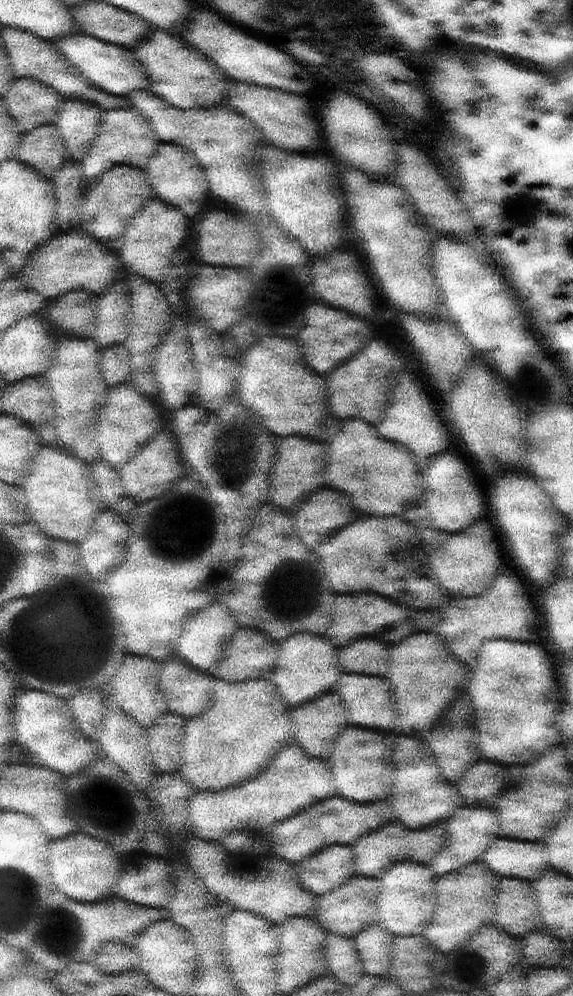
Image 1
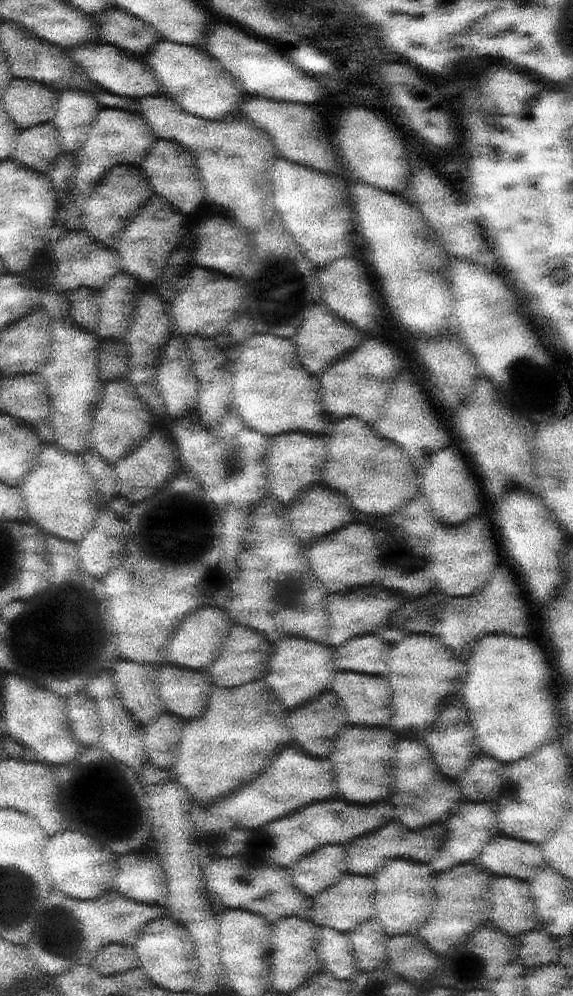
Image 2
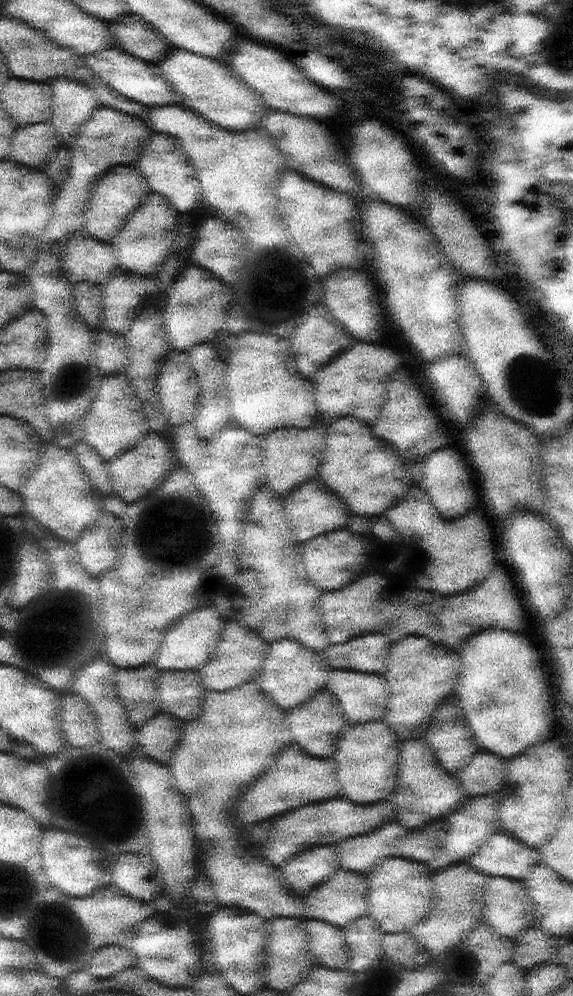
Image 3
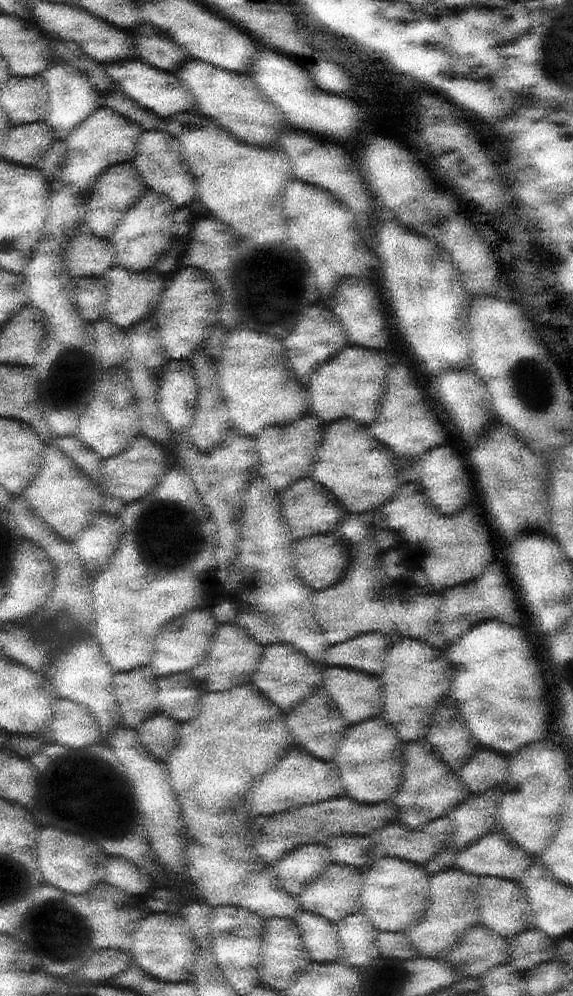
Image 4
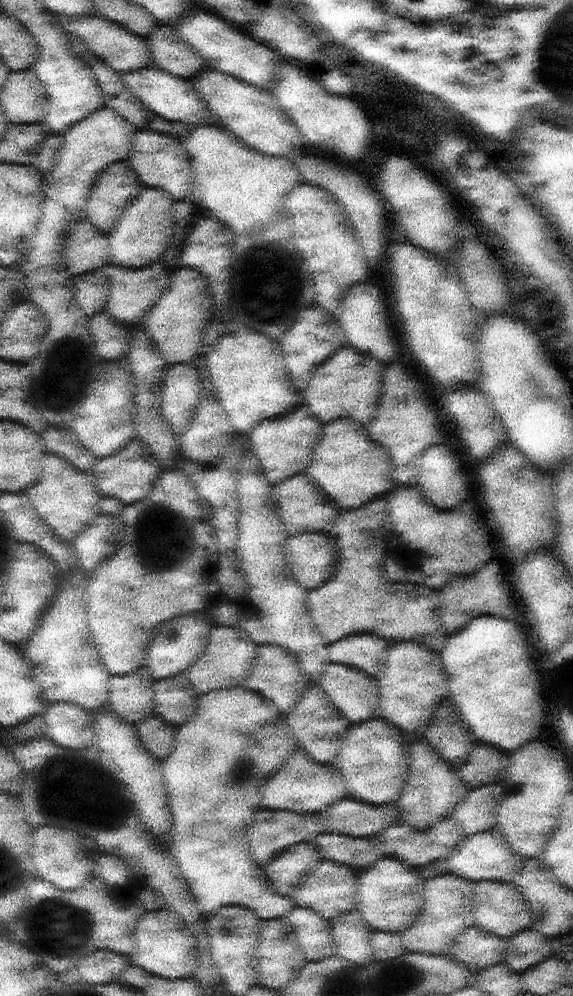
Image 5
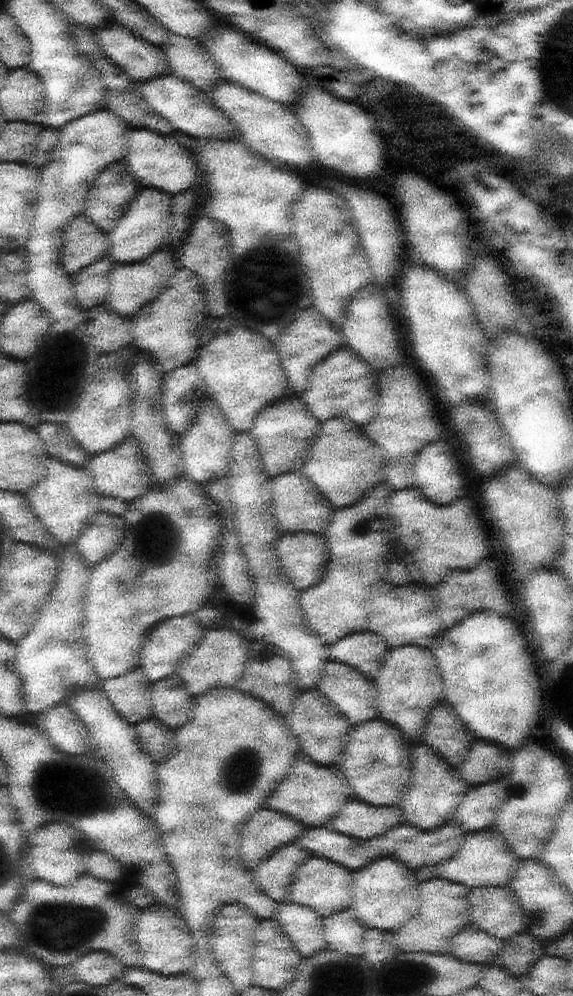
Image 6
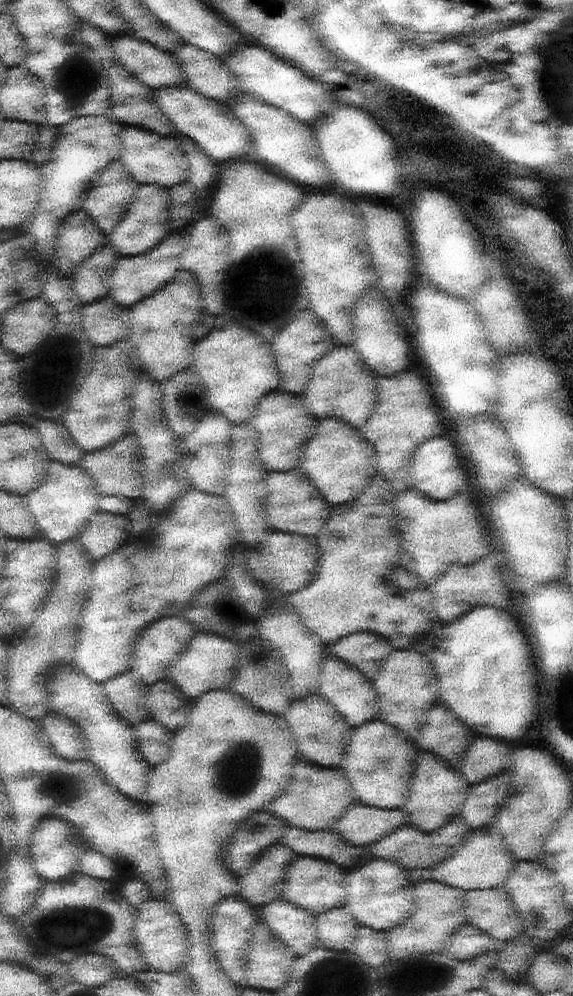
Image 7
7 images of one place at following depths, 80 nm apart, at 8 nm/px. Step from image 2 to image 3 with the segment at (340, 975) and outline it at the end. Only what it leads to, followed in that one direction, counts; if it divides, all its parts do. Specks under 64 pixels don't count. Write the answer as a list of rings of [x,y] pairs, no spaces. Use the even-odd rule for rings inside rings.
[[[304,920],[306,928],[314,940],[314,952],[312,953],[322,967],[328,967],[336,971],[348,971],[347,962],[350,958],[349,950],[345,943],[344,933],[341,928],[334,928],[330,923],[322,920]]]

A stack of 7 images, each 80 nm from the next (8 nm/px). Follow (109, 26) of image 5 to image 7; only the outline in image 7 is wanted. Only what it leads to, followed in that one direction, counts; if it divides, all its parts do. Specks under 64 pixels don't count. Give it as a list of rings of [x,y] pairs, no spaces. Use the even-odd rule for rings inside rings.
[[[130,32],[116,36],[116,42],[112,40],[112,50],[116,50],[118,62],[148,88],[187,85],[181,64],[173,53],[159,49]]]

